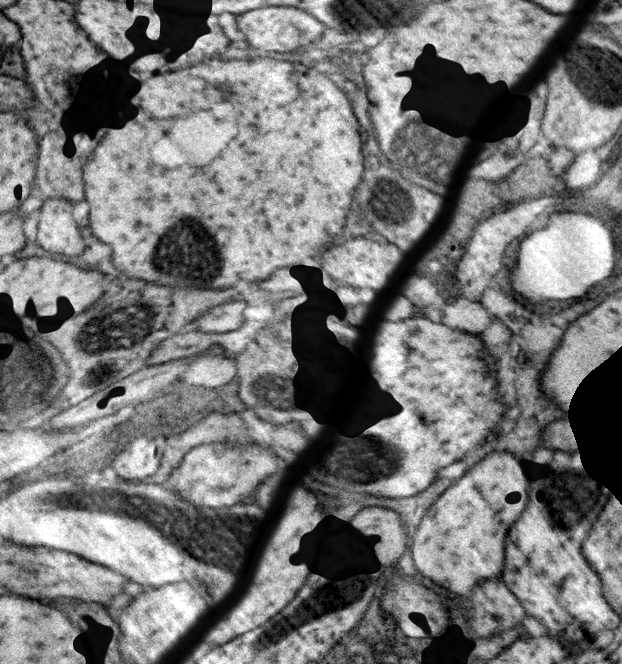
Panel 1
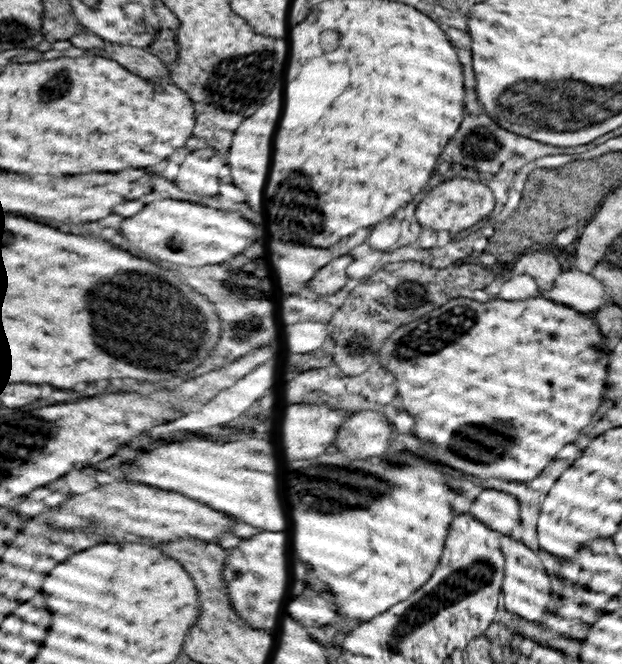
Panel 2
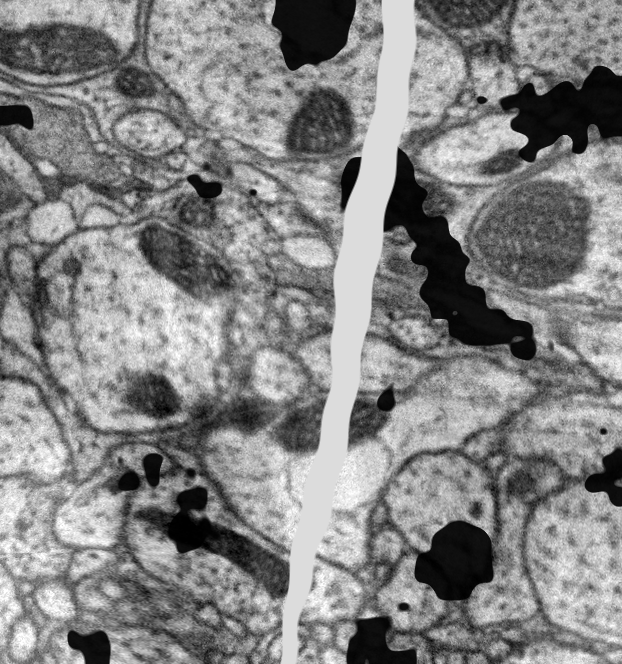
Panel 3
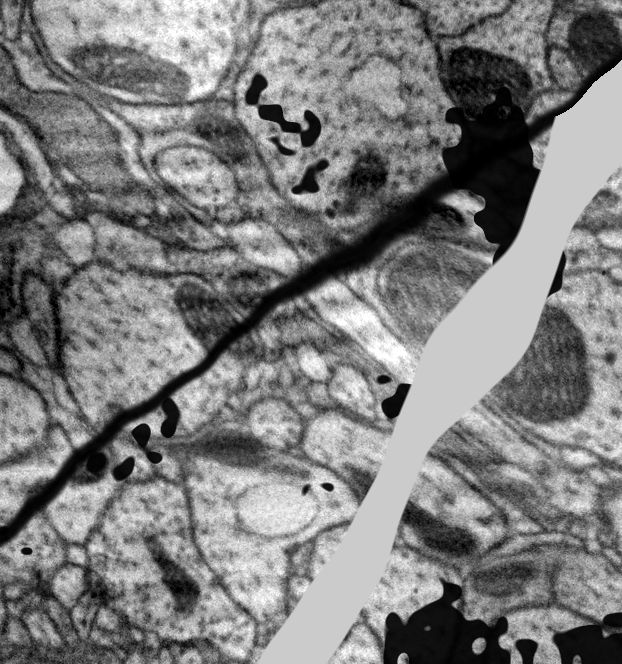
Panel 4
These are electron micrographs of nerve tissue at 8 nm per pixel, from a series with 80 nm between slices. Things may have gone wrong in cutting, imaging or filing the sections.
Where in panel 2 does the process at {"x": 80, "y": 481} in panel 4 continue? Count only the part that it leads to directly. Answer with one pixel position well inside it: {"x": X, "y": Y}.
{"x": 524, "y": 588}

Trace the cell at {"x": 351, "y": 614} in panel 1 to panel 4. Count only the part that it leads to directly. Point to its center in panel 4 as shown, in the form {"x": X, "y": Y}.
{"x": 143, "y": 560}

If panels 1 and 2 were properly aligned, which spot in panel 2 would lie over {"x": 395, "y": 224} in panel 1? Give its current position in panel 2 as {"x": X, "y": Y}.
{"x": 490, "y": 168}

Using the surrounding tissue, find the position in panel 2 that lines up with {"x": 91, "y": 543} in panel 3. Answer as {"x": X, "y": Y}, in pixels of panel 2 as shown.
{"x": 514, "y": 608}

